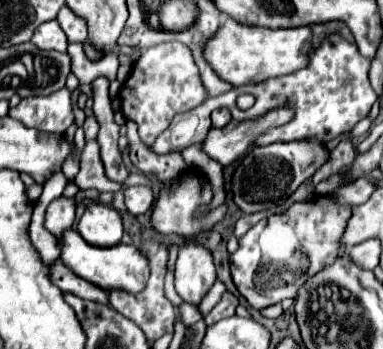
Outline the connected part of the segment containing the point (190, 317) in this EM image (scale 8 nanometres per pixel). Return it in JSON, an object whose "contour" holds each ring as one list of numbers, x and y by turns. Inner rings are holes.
{"contour":[[185,302,177,308,177,312,179,312,179,316,181,316,181,320,183,320,183,324,185,324,187,328,193,326,195,322,199,322,199,320,203,318,203,314,199,312,197,306,193,306,193,304,185,304]]}

